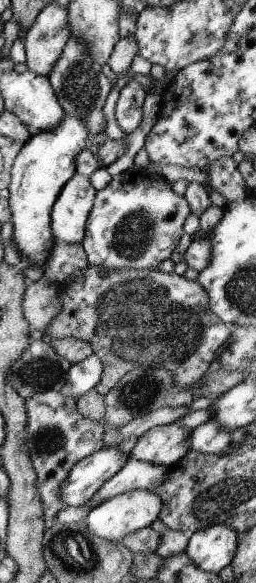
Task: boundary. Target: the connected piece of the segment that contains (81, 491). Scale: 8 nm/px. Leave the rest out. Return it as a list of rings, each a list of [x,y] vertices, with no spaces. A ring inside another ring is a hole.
[[[102,446],[98,451],[83,457],[68,472],[58,498],[64,505],[86,504],[96,490],[108,481],[129,459],[116,447]]]

